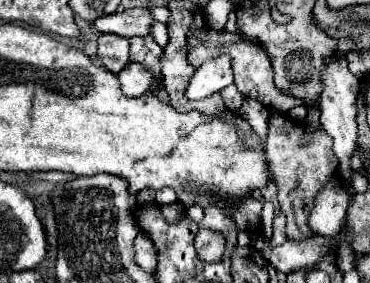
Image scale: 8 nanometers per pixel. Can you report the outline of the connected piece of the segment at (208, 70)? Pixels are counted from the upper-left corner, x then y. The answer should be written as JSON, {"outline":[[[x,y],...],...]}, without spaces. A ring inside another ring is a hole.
{"outline":[[[227,54],[207,60],[191,78],[187,86],[187,98],[199,100],[207,98],[215,92],[221,92],[225,86],[233,84],[234,76],[231,69],[231,60]]]}

